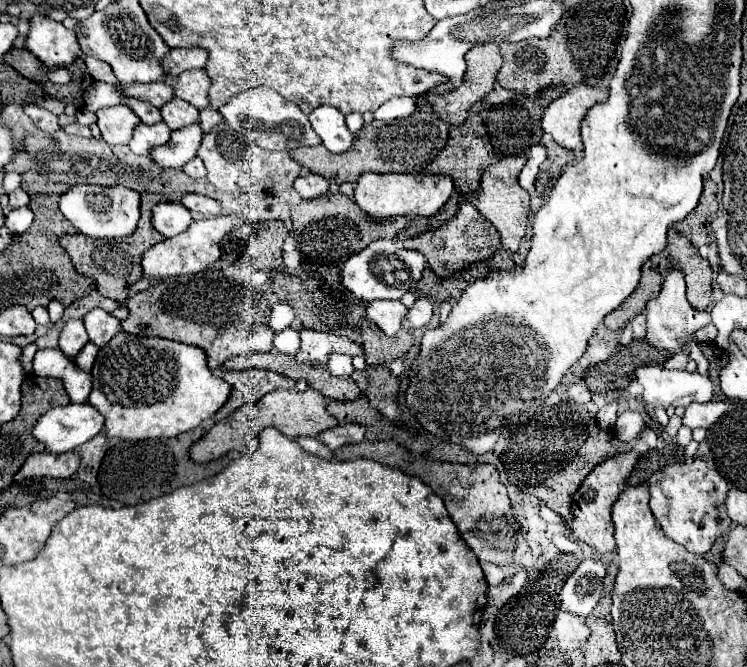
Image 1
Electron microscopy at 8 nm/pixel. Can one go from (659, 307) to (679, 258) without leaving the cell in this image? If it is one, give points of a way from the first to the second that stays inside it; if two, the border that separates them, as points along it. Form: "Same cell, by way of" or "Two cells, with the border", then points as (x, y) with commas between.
Two cells, with the border (672, 269), (681, 270), (684, 273), (687, 286), (687, 299), (688, 302), (692, 305), (692, 308), (695, 308), (696, 310), (706, 311)

